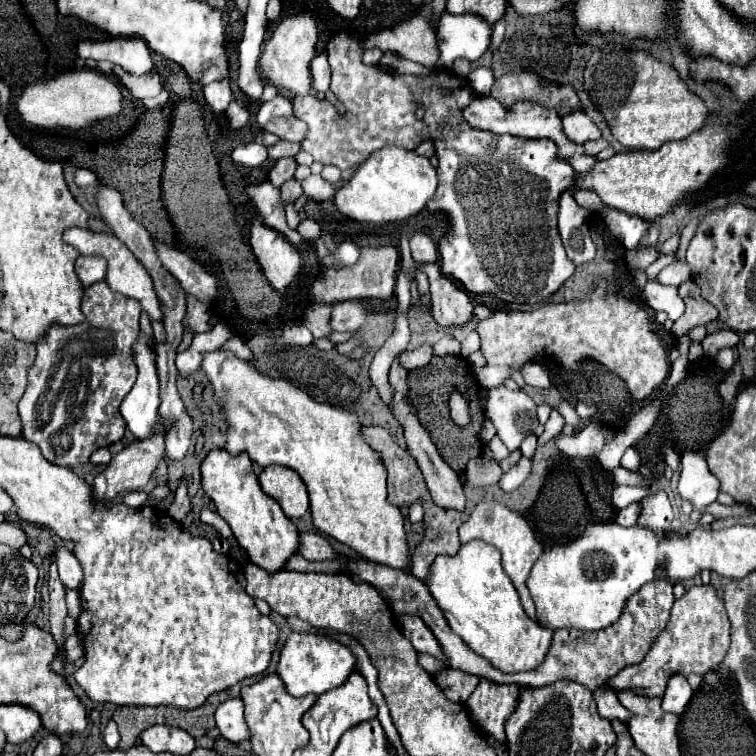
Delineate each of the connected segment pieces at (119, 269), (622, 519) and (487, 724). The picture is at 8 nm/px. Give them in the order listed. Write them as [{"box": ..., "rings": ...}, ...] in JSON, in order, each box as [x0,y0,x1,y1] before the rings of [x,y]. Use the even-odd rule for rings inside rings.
[{"box":[64,228,164,320],"rings":[[[70,228],[70,230],[64,232],[64,238],[68,240],[68,244],[78,248],[78,252],[84,254],[84,256],[102,256],[102,258],[106,258],[106,262],[108,262],[106,282],[114,292],[136,298],[140,302],[142,310],[148,312],[150,320],[162,320],[164,318],[164,314],[162,314],[162,310],[158,306],[158,296],[154,294],[154,284],[152,284],[150,274],[144,270],[144,266],[132,256],[132,252],[116,236],[112,236],[112,234],[96,234],[92,230],[82,230],[82,228]]]},{"box":[616,502,640,526],"rings":[[[632,502],[630,506],[622,508],[616,516],[616,524],[622,524],[622,526],[634,526],[638,522],[638,516],[640,516],[640,502]]]},{"box":[466,678,520,742],"rings":[[[480,678],[478,688],[466,702],[474,724],[492,738],[504,742],[504,722],[518,704],[518,692],[520,686],[494,684],[486,678]]]}]

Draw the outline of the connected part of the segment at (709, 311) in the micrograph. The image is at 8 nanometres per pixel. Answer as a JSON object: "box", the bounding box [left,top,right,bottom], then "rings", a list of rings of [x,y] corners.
{"box":[672,280,718,338],"rings":[[[688,280],[678,290],[680,290],[680,298],[686,304],[686,310],[672,326],[674,336],[680,338],[686,330],[690,330],[690,328],[694,328],[698,324],[708,324],[708,322],[718,318],[718,310],[710,302],[706,302],[702,298],[702,294],[698,292],[698,284]]]}

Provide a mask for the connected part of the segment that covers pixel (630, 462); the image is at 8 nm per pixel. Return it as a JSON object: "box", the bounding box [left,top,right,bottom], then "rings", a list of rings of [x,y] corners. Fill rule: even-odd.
{"box":[620,447,641,472],"rings":[[[630,447],[624,453],[620,465],[632,472],[638,472],[641,465],[641,458],[638,451],[634,447]]]}

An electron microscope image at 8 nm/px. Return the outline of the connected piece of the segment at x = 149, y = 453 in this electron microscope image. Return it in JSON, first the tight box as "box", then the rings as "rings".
{"box":[94,418,174,502],"rings":[[[160,418],[160,422],[156,424],[154,428],[154,434],[148,438],[148,440],[138,440],[134,444],[128,444],[124,446],[112,460],[110,464],[106,466],[104,472],[100,472],[94,480],[94,500],[96,502],[108,502],[114,500],[118,496],[118,492],[134,492],[134,490],[142,490],[150,476],[154,474],[158,462],[164,458],[164,438],[166,438],[166,432],[168,428],[174,426],[174,420],[172,418]]]}

